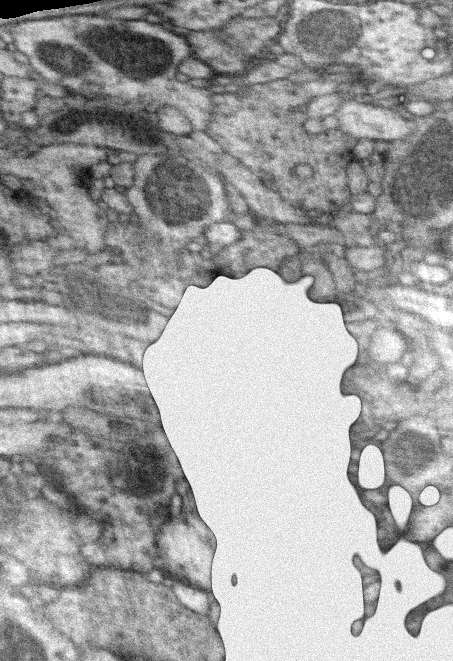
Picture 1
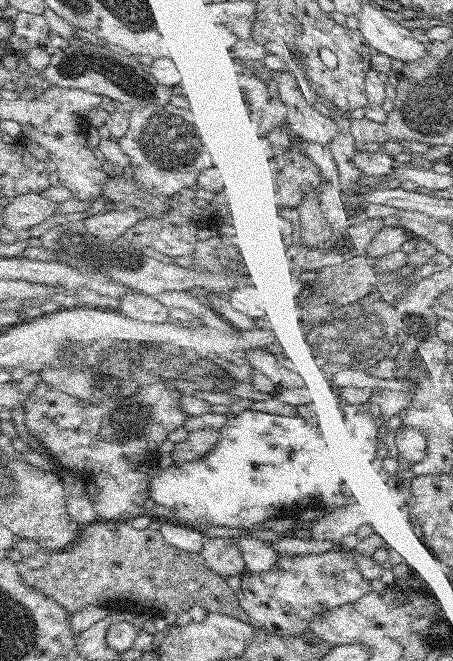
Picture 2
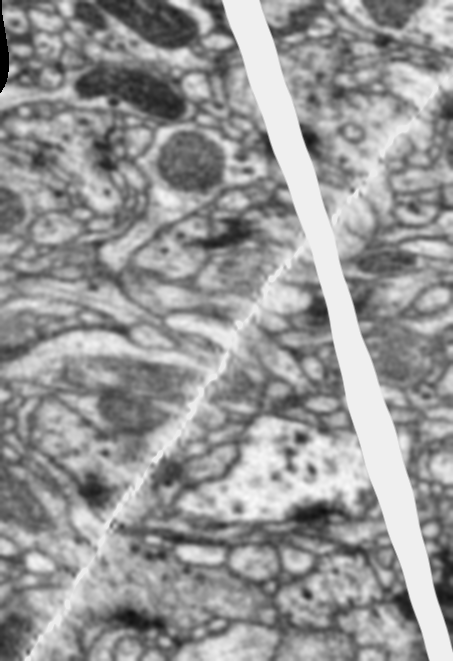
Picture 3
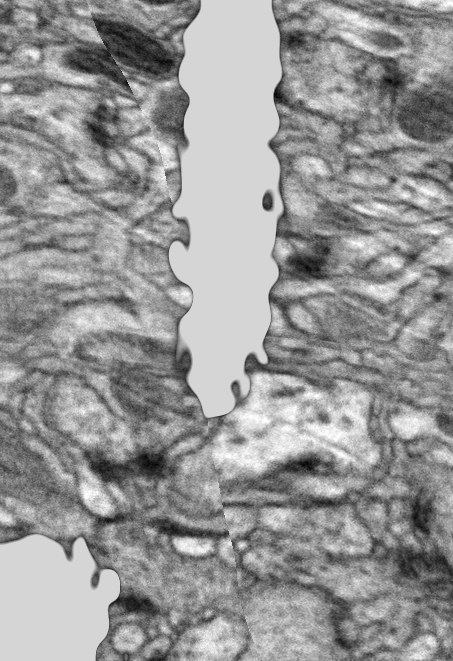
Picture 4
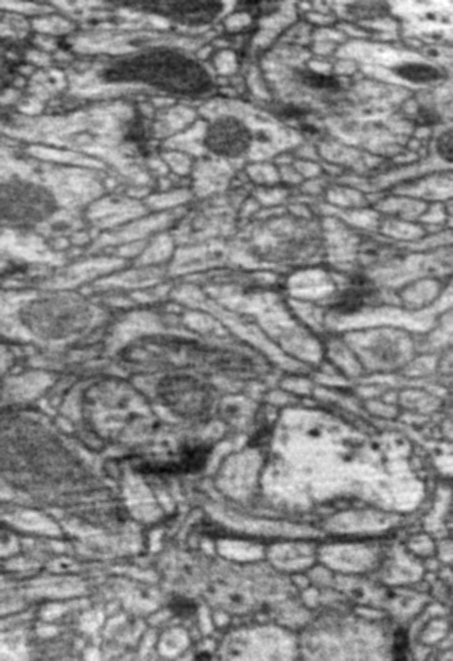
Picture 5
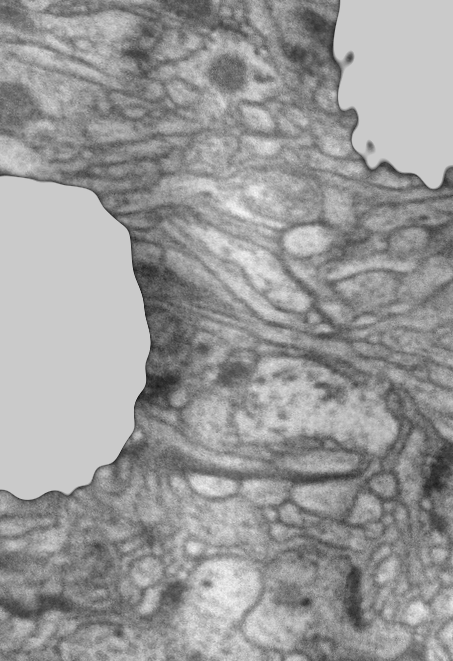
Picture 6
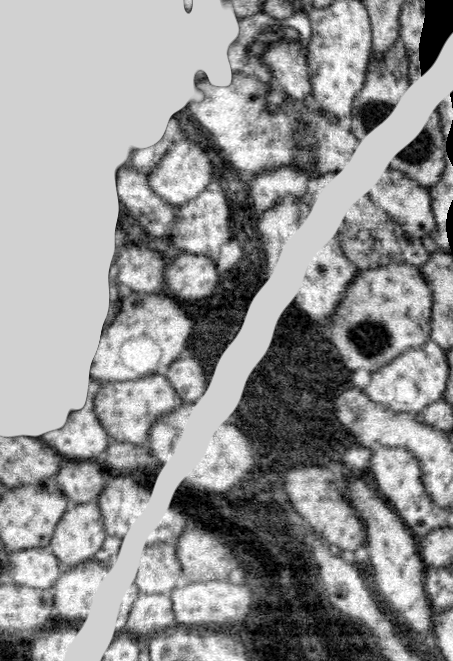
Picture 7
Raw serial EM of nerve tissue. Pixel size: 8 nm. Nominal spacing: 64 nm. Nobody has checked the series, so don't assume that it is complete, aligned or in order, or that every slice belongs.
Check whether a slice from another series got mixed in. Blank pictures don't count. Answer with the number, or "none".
7

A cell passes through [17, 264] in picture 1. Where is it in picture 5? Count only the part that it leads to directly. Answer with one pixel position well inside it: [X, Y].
[113, 211]

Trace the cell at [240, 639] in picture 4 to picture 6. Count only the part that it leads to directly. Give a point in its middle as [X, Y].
[203, 618]

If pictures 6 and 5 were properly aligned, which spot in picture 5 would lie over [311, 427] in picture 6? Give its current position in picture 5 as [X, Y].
[337, 486]

